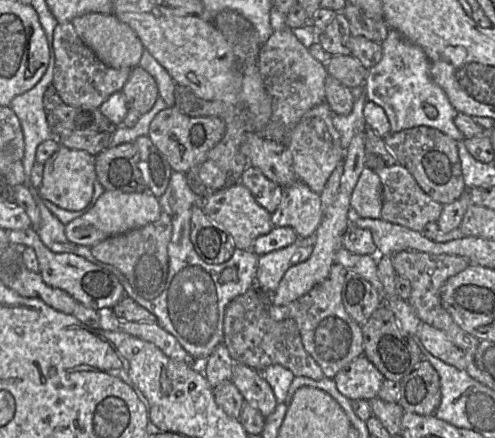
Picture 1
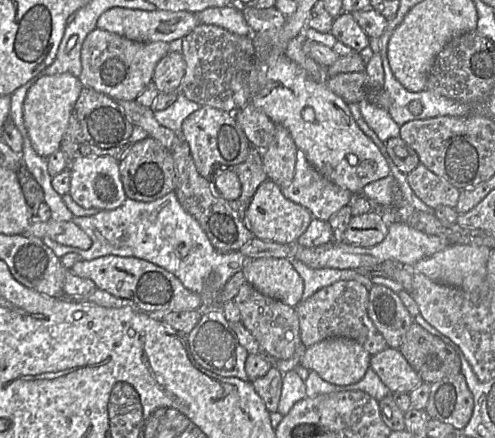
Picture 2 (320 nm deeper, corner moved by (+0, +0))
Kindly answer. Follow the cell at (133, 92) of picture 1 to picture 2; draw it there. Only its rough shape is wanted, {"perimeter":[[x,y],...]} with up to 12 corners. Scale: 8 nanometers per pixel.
{"perimeter":[[168,52],[152,83],[160,93],[179,91],[186,70],[182,53]]}

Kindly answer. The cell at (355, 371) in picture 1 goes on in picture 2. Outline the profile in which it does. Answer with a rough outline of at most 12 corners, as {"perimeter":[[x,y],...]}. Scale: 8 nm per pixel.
{"perimeter":[[398,349],[370,359],[391,392],[410,393],[423,383]]}

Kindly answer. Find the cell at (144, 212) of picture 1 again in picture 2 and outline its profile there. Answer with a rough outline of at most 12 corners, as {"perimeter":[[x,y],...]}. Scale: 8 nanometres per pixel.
{"perimeter":[[33,219],[22,235],[49,237],[87,250],[88,235],[71,221]]}

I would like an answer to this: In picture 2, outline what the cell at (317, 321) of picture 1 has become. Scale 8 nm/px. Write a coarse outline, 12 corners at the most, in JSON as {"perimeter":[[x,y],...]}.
{"perimeter":[[338,281],[295,306],[309,348],[332,337],[371,356],[388,347],[369,291]]}

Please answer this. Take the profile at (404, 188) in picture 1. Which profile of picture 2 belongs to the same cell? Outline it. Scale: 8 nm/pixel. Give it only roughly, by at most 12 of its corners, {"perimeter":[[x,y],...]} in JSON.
{"perimeter":[[421,163],[407,174],[430,208],[456,207],[461,190]]}

